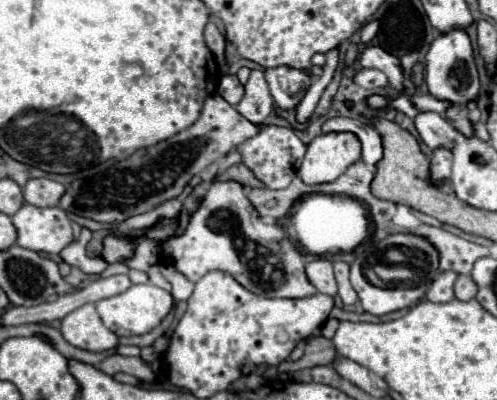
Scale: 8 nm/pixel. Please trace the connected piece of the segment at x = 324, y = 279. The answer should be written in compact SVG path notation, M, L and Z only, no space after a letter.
M316 258L316 260L308 262L306 276L316 286L318 292L330 294L330 296L334 296L338 292L338 286L336 286L336 280L334 280L334 272L332 272L332 260L330 258Z

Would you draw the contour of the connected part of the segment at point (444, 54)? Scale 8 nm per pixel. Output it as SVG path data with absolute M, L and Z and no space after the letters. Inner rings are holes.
M454 30L448 34L440 34L428 54L426 54L426 84L428 90L434 98L438 100L448 100L452 106L446 108L446 112L462 112L456 114L454 122L458 130L472 130L472 120L468 118L468 102L478 100L480 96L480 78L478 78L478 70L472 58L472 44L470 38L466 36L466 32L462 30Z

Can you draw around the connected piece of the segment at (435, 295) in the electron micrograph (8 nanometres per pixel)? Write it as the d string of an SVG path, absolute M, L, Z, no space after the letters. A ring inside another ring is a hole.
M440 272L438 278L432 282L426 298L430 302L440 302L440 304L454 300L456 298L454 296L454 282L456 282L456 278L458 278L456 272Z

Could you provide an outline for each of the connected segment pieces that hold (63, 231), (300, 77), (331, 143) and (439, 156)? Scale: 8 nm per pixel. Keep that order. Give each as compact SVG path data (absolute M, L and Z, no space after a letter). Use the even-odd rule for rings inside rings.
M24 204L12 222L18 230L18 246L34 252L58 254L72 242L72 224L62 208L38 208Z
M278 66L266 70L266 80L270 84L270 94L280 108L296 108L304 96L304 90L310 86L310 76L306 72Z
M320 134L308 144L298 174L304 184L324 184L336 180L358 160L360 142L354 134Z
M436 148L430 156L430 182L434 186L442 186L450 182L450 170L452 170L452 152L448 148Z

